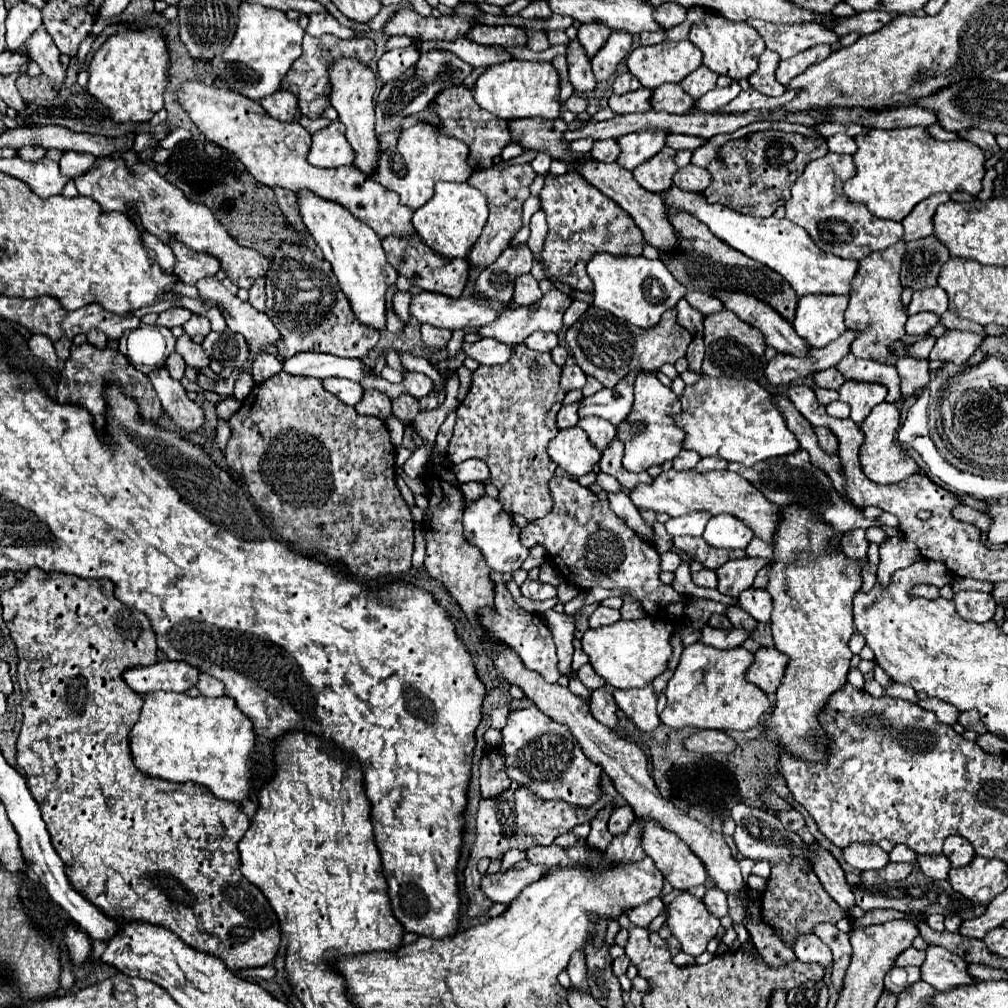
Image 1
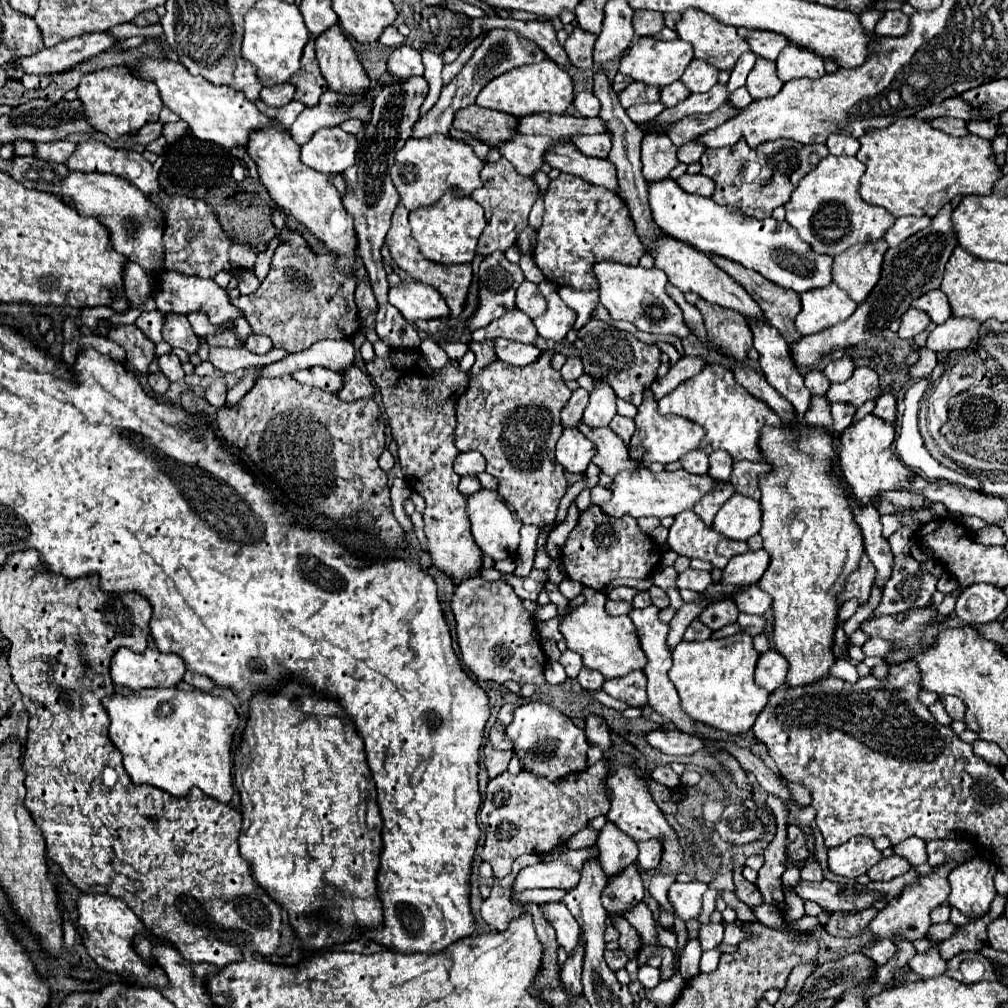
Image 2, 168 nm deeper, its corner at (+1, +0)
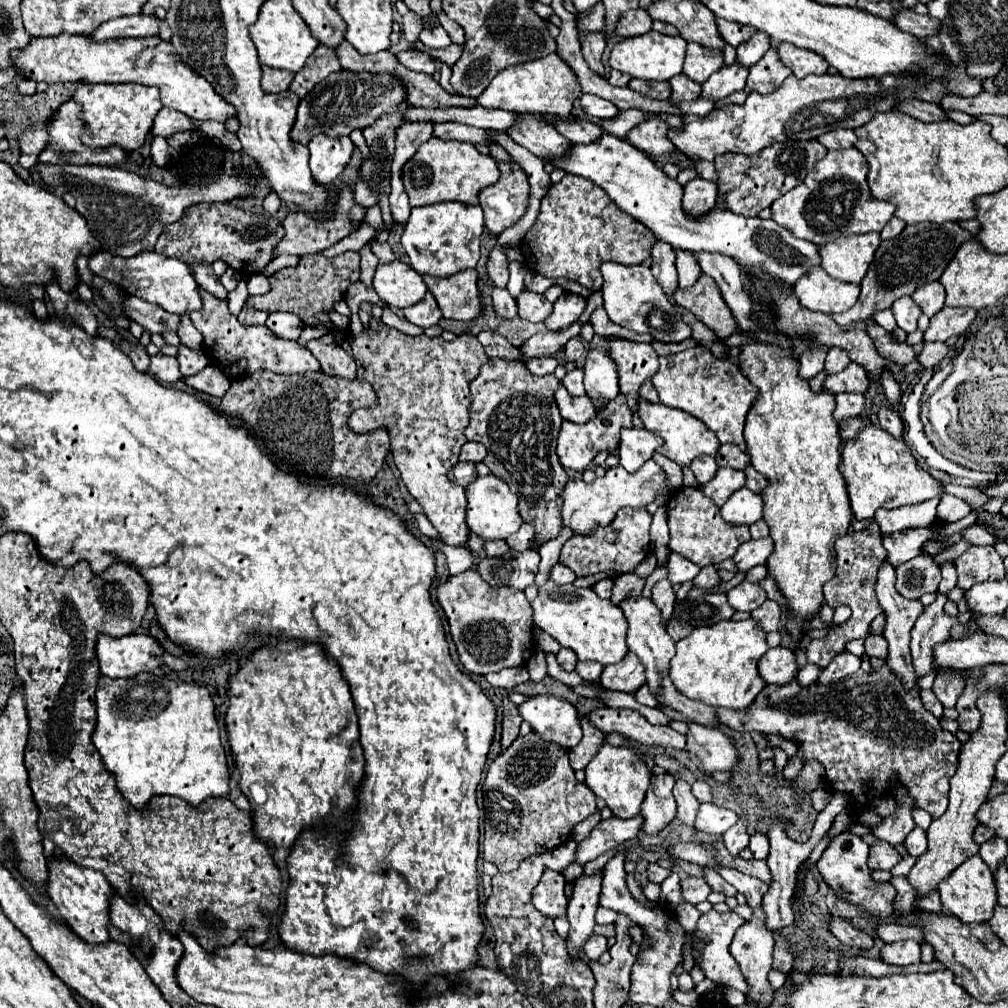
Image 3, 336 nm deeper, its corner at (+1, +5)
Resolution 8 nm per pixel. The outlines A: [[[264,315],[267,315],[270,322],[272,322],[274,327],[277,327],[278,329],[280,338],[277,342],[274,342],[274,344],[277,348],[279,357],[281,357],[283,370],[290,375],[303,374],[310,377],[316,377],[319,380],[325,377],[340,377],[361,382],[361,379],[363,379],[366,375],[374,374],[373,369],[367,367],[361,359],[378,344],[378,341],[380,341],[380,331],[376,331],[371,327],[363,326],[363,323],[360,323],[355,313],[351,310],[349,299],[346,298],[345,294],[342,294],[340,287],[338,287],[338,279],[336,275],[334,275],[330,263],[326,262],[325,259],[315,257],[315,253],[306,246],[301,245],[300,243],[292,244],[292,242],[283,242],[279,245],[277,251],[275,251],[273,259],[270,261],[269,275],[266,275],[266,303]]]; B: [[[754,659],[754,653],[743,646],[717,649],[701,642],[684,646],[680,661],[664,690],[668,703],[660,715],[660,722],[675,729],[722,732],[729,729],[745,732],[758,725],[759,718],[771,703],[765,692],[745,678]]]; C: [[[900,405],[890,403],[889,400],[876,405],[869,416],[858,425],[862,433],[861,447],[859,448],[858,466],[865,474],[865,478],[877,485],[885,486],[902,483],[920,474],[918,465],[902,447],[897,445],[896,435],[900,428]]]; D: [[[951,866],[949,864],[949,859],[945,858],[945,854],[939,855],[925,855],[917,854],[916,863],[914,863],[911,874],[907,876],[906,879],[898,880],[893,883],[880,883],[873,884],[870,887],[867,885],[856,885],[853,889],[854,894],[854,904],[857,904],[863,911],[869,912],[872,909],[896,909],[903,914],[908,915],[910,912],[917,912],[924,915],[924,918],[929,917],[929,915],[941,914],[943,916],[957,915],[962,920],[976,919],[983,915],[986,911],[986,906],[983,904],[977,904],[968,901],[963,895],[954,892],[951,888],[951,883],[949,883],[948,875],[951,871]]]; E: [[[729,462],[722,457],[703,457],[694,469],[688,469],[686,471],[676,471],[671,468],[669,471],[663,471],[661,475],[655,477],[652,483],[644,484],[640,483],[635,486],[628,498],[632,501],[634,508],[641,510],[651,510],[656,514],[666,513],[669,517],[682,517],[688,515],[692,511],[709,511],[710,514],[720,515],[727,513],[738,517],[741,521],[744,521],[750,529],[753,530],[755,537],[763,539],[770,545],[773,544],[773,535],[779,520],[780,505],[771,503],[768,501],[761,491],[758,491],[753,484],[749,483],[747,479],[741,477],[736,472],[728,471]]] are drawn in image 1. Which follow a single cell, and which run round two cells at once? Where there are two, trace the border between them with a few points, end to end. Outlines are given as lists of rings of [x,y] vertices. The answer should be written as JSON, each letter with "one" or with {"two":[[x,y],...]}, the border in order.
{"A":{"two":[[360,359],[322,352],[303,351],[297,352],[282,362]]},"B":"one","C":"one","D":{"two":[[914,866],[931,878],[947,880]]},"E":{"two":[[694,468],[701,472],[705,470],[727,470]]}}

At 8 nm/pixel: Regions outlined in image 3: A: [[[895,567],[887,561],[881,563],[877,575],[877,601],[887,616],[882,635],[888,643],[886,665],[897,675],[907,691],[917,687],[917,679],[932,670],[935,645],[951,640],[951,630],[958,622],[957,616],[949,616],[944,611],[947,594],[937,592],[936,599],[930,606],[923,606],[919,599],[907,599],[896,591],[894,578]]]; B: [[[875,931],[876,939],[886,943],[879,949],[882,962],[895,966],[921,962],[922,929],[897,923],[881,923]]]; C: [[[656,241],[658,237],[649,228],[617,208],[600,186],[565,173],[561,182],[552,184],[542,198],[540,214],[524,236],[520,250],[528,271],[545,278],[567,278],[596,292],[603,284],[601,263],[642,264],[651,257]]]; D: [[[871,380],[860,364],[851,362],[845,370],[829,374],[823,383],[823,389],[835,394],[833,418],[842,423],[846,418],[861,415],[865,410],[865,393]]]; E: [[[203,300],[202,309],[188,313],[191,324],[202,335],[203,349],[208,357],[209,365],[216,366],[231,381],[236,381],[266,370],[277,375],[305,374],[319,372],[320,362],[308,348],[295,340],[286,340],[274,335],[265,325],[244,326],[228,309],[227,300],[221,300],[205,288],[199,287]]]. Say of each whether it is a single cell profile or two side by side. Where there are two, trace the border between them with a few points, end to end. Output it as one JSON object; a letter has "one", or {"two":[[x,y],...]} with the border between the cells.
{"A":{"two":[[924,606],[923,611],[910,628],[909,647],[912,668],[918,677]]},"B":{"two":[[886,943],[908,938],[920,943]]},"C":"one","D":{"two":[[835,394],[845,391],[864,394]]},"E":"one"}

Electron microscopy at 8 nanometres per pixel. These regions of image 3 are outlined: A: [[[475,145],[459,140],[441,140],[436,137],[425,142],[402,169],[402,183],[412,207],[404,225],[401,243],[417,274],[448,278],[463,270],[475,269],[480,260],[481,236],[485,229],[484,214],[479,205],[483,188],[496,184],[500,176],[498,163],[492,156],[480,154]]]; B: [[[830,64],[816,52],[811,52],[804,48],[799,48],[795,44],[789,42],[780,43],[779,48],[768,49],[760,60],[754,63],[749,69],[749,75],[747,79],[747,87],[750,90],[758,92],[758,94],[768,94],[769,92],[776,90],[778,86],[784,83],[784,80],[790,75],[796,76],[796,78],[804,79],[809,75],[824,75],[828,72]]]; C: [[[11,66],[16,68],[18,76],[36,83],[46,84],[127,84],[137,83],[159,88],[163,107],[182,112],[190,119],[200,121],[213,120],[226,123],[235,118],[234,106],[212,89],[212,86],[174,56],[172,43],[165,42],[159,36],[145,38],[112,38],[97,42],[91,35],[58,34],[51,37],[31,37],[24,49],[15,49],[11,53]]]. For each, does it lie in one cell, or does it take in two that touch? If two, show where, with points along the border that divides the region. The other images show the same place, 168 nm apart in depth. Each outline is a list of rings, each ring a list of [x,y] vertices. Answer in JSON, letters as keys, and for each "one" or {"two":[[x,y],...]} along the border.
{"A":{"two":[[478,205],[468,205],[459,201],[449,200],[412,207]]},"B":{"two":[[777,50],[779,58],[793,74]]},"C":"one"}

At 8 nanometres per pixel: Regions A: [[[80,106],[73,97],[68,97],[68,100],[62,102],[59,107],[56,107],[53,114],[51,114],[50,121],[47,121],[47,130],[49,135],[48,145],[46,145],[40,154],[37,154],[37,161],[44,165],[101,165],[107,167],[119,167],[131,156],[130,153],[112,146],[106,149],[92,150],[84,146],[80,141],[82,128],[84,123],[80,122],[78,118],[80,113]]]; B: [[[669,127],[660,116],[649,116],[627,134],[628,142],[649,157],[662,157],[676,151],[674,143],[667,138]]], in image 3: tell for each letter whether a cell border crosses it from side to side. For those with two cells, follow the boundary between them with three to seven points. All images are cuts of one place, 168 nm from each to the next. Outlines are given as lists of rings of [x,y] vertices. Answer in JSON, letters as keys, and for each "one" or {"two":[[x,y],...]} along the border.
{"A":"one","B":"one"}

